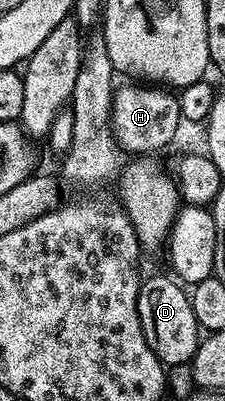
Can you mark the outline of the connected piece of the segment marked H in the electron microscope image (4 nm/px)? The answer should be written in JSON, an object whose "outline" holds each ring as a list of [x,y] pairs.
{"outline":[[[154,84],[119,85],[114,91],[114,103],[110,109],[110,128],[114,131],[114,140],[123,151],[131,150],[131,155],[146,156],[150,150],[162,150],[178,134],[178,126],[183,125],[182,113],[178,107],[177,97],[169,89],[159,88]]]}

